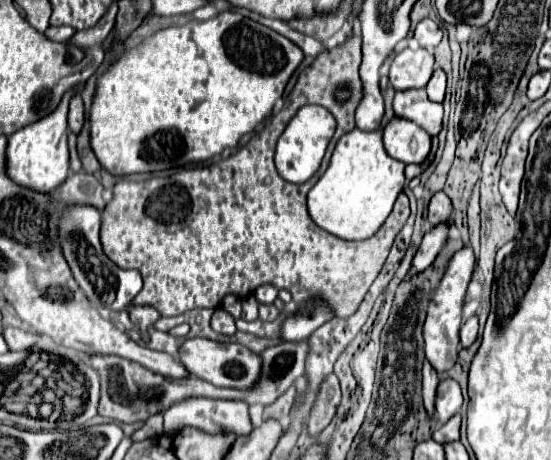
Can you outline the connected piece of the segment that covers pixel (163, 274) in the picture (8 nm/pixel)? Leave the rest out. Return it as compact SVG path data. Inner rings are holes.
M353 32L351 37L337 49L319 53L315 61L299 73L297 83L293 91L287 95L283 109L277 115L273 115L271 123L267 123L259 133L255 133L251 141L239 147L239 151L233 153L231 157L219 163L205 165L205 167L183 169L169 177L153 177L147 181L121 179L115 183L113 199L105 205L101 213L99 237L101 237L105 255L115 265L123 269L139 269L139 273L143 275L145 285L141 293L135 297L137 305L153 305L159 309L163 317L173 317L173 315L181 315L185 311L199 309L199 307L215 309L219 301L229 293L245 299L259 285L271 283L279 289L285 287L287 291L291 291L295 303L321 297L323 301L329 301L331 309L339 317L349 317L357 311L359 303L363 301L365 293L375 281L377 271L381 271L389 255L389 249L393 245L393 239L397 237L397 233L401 231L401 225L405 225L409 217L409 199L405 193L397 197L393 213L387 217L385 225L381 225L381 229L369 241L341 241L339 237L333 237L331 233L325 233L323 229L317 229L317 225L313 225L313 219L309 217L305 209L305 197L307 197L307 191L326 171L339 137L355 129L353 115L363 95L363 85L359 79L359 65L362 60L361 44L361 36ZM345 83L351 89L351 99L345 103L337 103L333 99L333 91L335 87ZM307 103L327 107L331 115L335 117L337 127L319 170L309 181L301 185L293 185L279 177L273 165L273 149L285 125L291 121L297 109Z

